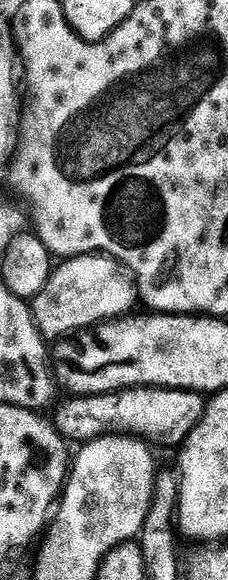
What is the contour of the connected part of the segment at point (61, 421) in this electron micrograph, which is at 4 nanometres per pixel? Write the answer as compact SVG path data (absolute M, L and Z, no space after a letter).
M149 388L136 390L131 393L129 400L120 400L117 397L107 396L76 396L72 401L58 409L54 415L56 428L69 442L87 442L95 440L101 435L103 424L123 423L133 433L147 438L153 445L161 444L164 448L179 449L189 434L198 426L204 416L206 400L199 392L190 392L183 388Z

